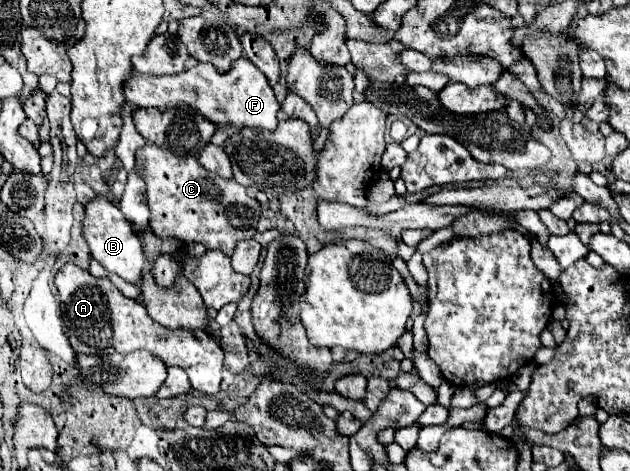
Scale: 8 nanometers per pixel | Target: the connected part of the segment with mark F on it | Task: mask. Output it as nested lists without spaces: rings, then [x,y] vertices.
[[[239,58],[231,64],[229,72],[219,72],[213,64],[197,64],[175,76],[141,76],[133,72],[125,80],[125,98],[139,108],[177,108],[179,104],[189,104],[195,112],[205,116],[217,126],[237,126],[237,128],[259,128],[275,130],[279,102],[269,86],[269,80],[261,76],[259,68],[253,68],[247,58]]]

